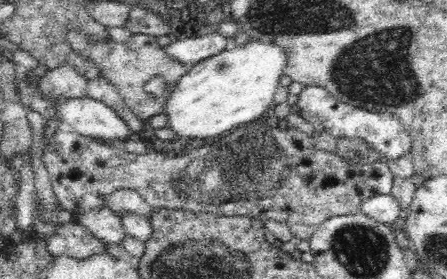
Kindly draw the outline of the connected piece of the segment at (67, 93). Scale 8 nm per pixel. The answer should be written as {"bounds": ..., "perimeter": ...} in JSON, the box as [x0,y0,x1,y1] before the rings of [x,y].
{"bounds":[39,66,88,101],"perimeter":[[[62,66],[41,77],[39,89],[47,101],[65,101],[84,97],[88,83],[73,66]]]}

